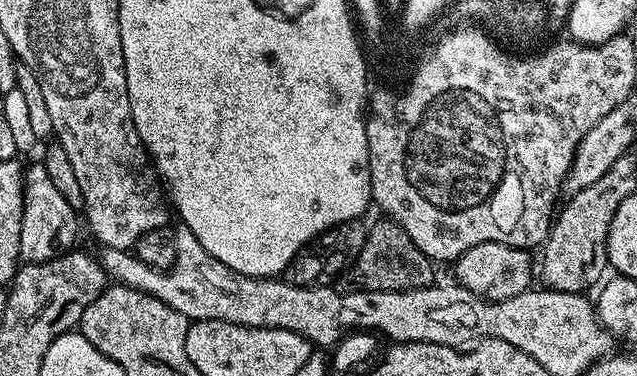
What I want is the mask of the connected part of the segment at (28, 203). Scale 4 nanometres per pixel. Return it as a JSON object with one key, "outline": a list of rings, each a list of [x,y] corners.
{"outline":[[[41,164],[27,166],[23,179],[23,215],[21,216],[20,259],[28,262],[48,262],[58,254],[66,254],[76,245],[75,237],[81,230],[80,215],[65,201],[65,196],[57,192],[49,172]]]}

